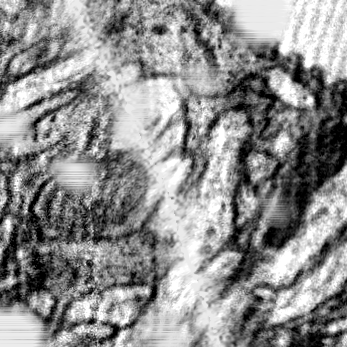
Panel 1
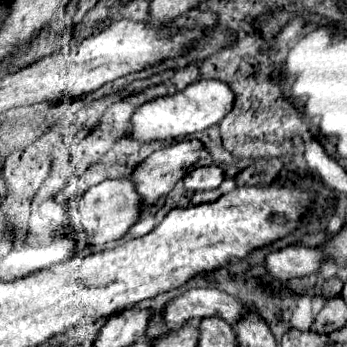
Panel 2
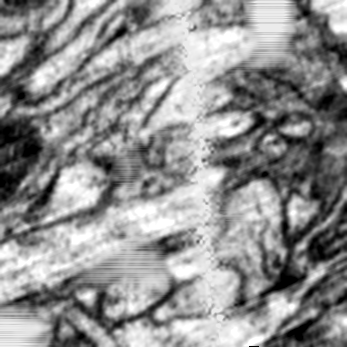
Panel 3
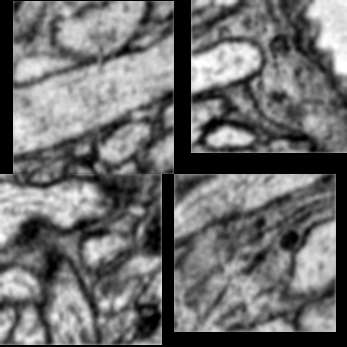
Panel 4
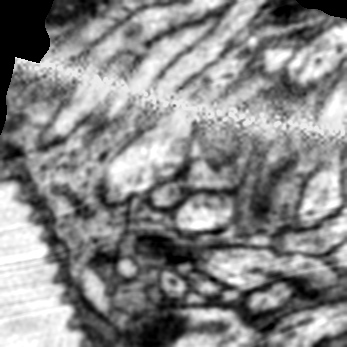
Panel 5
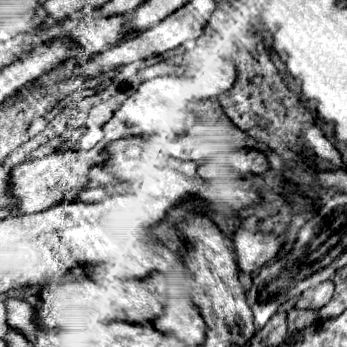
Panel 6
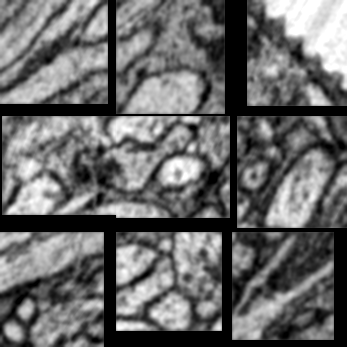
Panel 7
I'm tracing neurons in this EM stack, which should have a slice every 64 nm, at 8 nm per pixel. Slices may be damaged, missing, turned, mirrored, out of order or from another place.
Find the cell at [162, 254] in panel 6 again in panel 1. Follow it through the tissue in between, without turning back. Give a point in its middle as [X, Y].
[120, 306]

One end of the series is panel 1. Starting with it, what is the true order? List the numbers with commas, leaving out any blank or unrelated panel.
1, 5, 7, 3, 6, 4, 2

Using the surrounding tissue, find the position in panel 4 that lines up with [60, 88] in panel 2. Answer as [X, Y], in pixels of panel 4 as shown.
[236, 210]

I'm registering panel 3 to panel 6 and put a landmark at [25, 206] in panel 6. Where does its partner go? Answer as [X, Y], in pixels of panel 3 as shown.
[84, 206]

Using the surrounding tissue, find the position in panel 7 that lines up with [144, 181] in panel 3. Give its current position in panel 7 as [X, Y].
[109, 187]

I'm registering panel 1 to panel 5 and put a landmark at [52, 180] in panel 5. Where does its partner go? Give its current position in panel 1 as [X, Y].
[188, 14]

